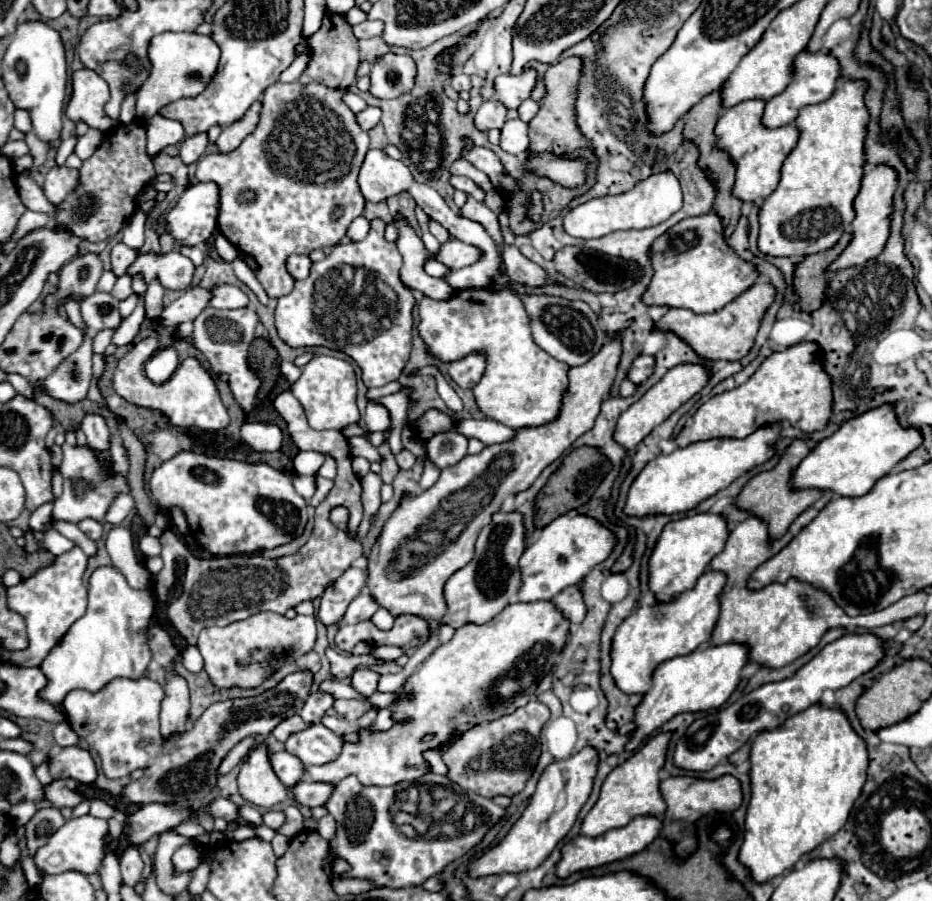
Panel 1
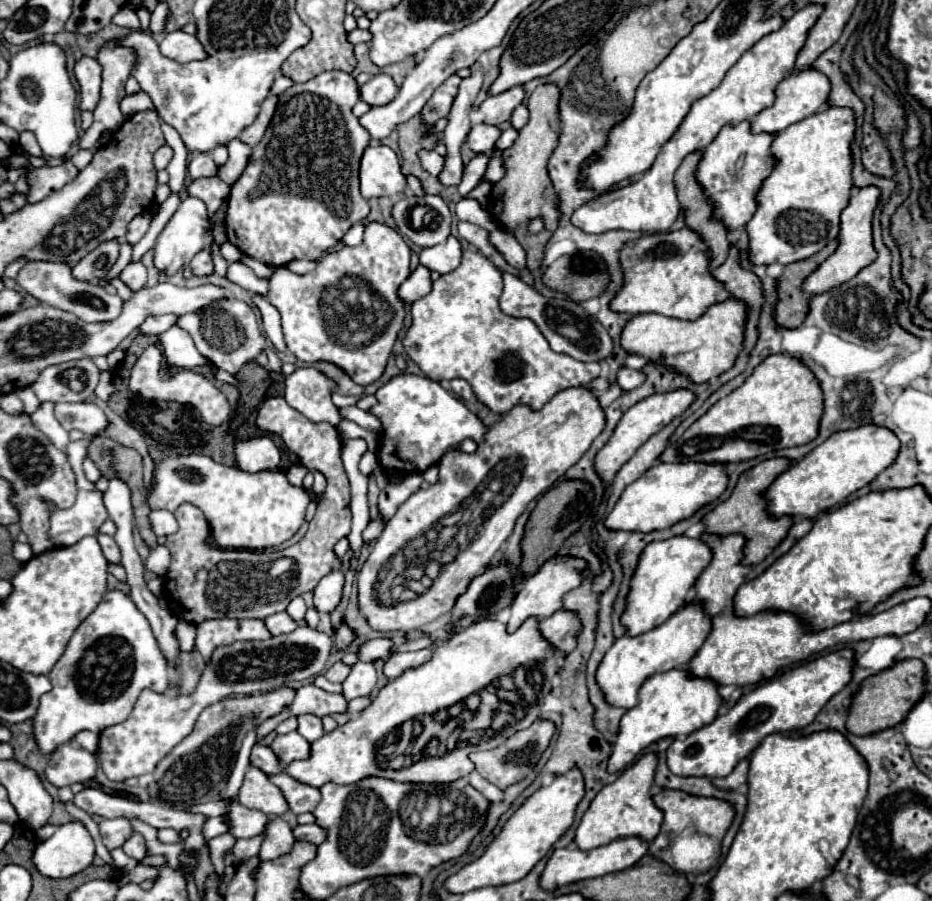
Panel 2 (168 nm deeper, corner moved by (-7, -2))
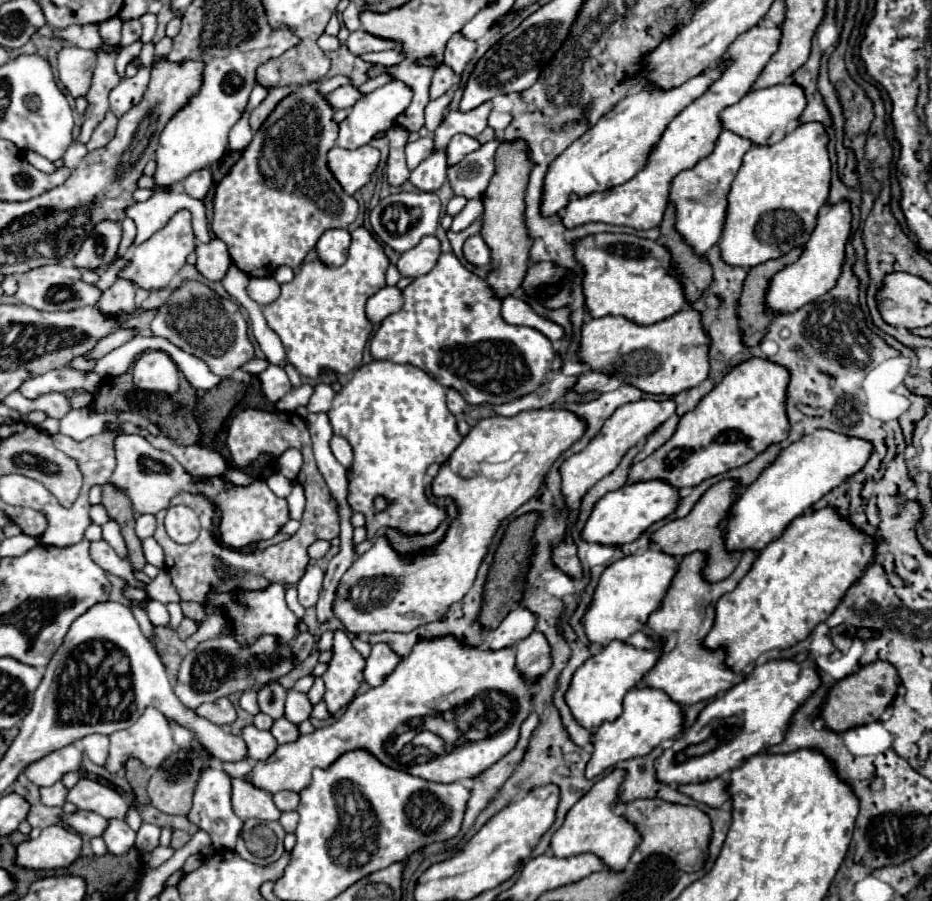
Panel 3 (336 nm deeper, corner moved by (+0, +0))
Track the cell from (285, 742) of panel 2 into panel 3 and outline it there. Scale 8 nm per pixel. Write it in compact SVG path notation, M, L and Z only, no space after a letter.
M247 726L243 730L243 740L247 742L247 748L249 748L249 760L255 764L255 762L261 762L261 760L267 760L269 756L275 754L279 742L275 740L275 736L271 732L265 732L265 730L259 730L255 726Z

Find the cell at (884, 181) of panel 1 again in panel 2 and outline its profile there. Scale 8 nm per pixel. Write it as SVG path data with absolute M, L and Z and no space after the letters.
M866 186L866 188L854 188L850 192L850 202L842 210L842 220L840 220L840 232L838 232L838 248L834 254L830 254L804 282L802 282L802 292L808 296L816 296L822 292L828 292L836 288L838 284L844 284L846 280L854 278L862 268L874 262L876 250L872 246L872 214L878 204L878 188L876 186Z

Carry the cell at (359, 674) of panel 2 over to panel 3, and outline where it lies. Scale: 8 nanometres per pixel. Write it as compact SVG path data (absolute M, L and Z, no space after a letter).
M335 630L335 656L329 662L329 670L323 674L325 680L325 696L329 712L339 712L345 708L357 694L363 682L363 666L365 660L359 652L353 650L351 640L345 630Z

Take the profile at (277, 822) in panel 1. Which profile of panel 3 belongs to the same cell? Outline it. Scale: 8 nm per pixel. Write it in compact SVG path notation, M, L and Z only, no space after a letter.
M215 768L203 770L203 778L199 778L199 786L195 788L193 808L187 816L191 824L195 824L197 828L205 830L211 836L217 850L233 850L239 838L239 832L243 828L243 820L231 808L229 792L231 792L231 778L225 772L215 770Z

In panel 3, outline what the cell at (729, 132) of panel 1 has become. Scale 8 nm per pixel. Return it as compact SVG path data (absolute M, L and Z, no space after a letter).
M723 130L715 150L707 158L701 158L693 168L683 170L675 176L669 200L677 208L677 230L697 254L705 254L713 244L719 242L723 234L723 222L727 218L727 194L743 162L743 154L751 146L751 140L731 134L731 130Z

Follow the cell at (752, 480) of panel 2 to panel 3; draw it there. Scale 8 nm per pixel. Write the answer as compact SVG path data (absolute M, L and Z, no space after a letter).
M733 478L717 482L715 486L711 486L699 498L699 502L693 506L693 510L685 518L671 520L663 528L659 528L651 536L653 544L657 544L663 552L667 552L671 556L685 556L685 554L691 554L695 550L707 552L707 568L705 568L703 574L705 574L705 578L709 582L719 582L719 580L731 576L743 552L739 552L739 550L727 550L727 546L725 546L725 524L723 522L727 518L727 512L733 506L733 494L735 494L737 488L739 488L739 482L733 480Z

